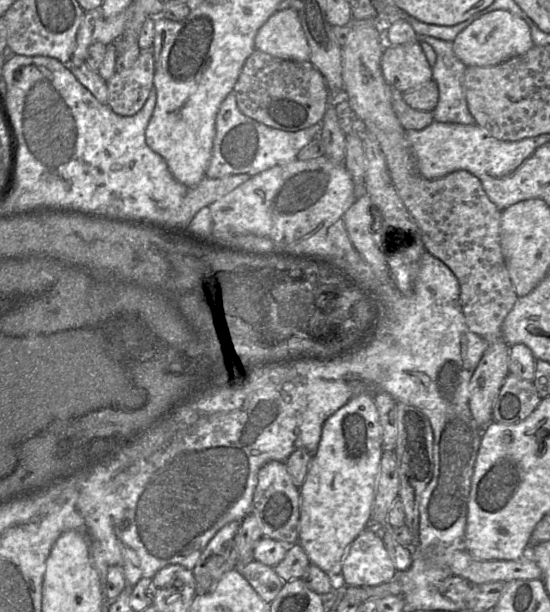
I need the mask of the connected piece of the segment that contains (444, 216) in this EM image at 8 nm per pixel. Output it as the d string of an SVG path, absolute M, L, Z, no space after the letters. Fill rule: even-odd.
M352 20L350 26L348 41L342 47L343 95L354 112L357 127L371 131L375 135L384 154L391 181L404 206L419 226L425 249L445 263L457 278L460 284L460 303L468 328L488 344L469 384L469 408L477 426L482 429L492 421L493 403L510 373L510 346L503 338L502 324L518 298L500 245L502 211L488 198L480 180L466 170L458 170L437 179L426 179L421 175L414 151L407 140L406 130L401 126L392 106L393 88L385 81L382 74L381 59L386 43L381 27L373 20Z

